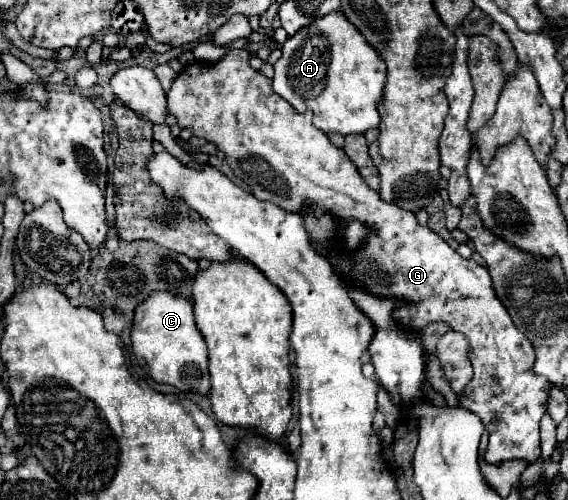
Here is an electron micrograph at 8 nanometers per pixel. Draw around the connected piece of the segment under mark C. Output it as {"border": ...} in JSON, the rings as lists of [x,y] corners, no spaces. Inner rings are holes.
{"border":[[[154,291],[134,309],[131,327],[133,352],[139,364],[158,383],[174,385],[180,391],[194,391],[206,395],[208,379],[208,351],[200,329],[194,323],[192,303],[186,297],[168,291]]]}

